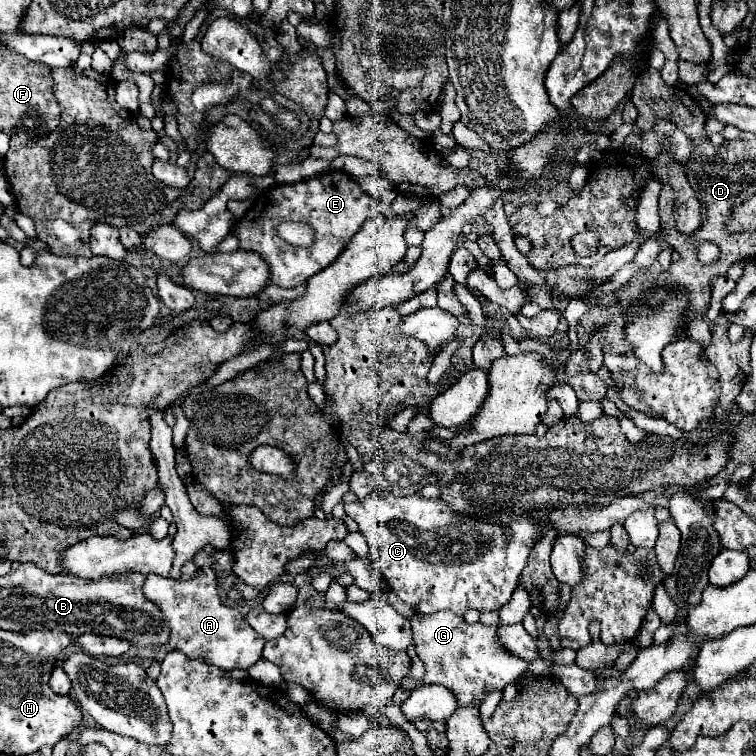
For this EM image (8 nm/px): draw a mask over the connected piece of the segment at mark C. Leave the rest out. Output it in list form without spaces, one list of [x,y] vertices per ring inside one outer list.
[[[372,494],[366,500],[344,504],[344,510],[368,540],[370,566],[382,572],[398,598],[420,614],[450,610],[462,616],[470,608],[498,610],[510,600],[528,550],[540,538],[534,518],[514,518],[510,534],[508,528],[496,524],[460,518],[440,498],[426,500],[416,494],[404,498]]]

